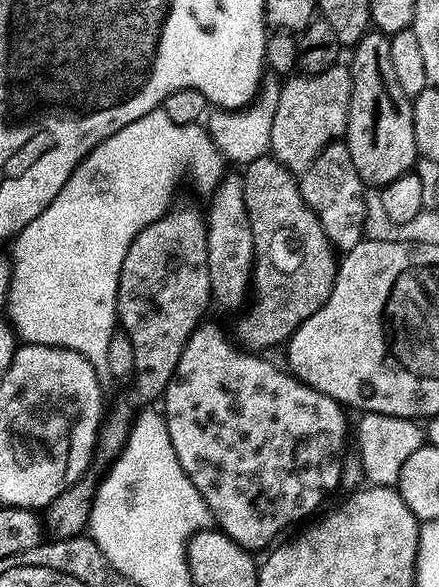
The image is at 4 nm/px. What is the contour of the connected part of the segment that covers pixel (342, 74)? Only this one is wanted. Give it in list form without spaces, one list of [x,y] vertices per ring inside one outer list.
[[[336,67],[314,75],[291,75],[282,82],[270,152],[289,172],[302,175],[325,146],[346,134],[347,108],[351,106],[351,90],[345,87],[348,81],[348,70]]]

